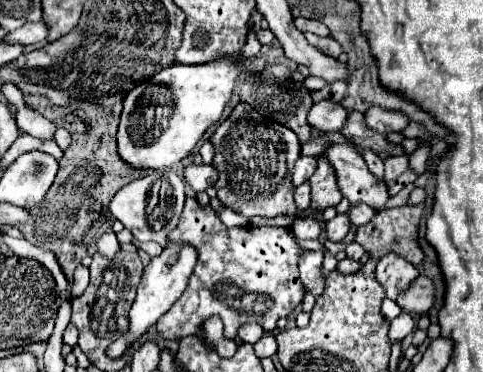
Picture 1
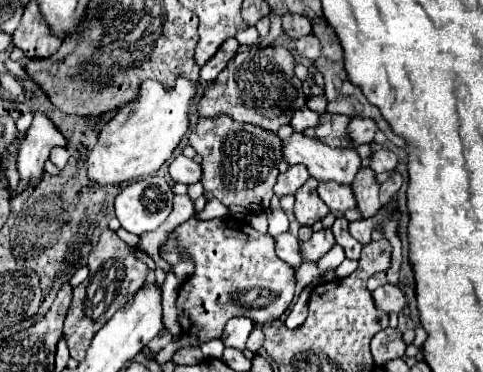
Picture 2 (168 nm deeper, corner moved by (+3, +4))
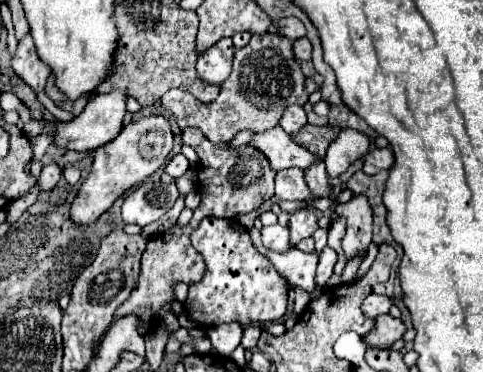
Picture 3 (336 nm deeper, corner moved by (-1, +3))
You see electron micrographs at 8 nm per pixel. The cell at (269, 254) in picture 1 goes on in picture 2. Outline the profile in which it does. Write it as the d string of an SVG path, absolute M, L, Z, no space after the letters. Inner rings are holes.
M196 217L188 219L180 227L176 227L174 233L170 233L168 241L164 243L162 257L174 265L180 261L180 249L186 249L190 257L196 263L194 273L180 285L178 289L178 321L184 333L198 335L200 341L210 341L222 335L224 325L232 317L248 317L256 325L272 323L276 321L292 303L294 297L294 269L282 263L274 251L274 239L272 235L262 235L256 229L252 229L248 223L242 225L240 217L226 217L226 219L210 219L200 221Z

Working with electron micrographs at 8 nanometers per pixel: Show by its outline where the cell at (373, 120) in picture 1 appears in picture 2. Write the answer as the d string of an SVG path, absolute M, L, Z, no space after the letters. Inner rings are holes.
M354 117L348 125L348 139L350 139L350 147L358 147L364 143L372 143L374 133L378 131L376 123L372 119L358 119Z

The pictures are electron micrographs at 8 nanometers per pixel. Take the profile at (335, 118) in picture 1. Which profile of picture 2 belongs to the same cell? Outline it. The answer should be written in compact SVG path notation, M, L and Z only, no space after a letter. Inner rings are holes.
M304 105L302 109L298 109L298 111L292 115L290 127L292 127L294 131L304 131L304 129L308 129L308 127L316 127L316 125L318 125L318 119L320 119L320 115L314 113L314 111L310 111L310 109Z

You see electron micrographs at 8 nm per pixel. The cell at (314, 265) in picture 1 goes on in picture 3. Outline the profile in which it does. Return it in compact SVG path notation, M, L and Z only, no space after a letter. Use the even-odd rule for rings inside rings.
M280 224L264 226L262 228L262 244L268 250L274 250L274 252L288 252L288 250L292 250L292 246L290 246L290 230L280 226Z

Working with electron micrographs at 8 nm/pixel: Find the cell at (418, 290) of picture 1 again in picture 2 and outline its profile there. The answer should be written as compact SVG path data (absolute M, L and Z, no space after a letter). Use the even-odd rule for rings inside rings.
M384 285L378 287L376 291L372 291L372 299L376 303L376 307L384 313L400 313L402 307L406 307L406 297L404 293L398 289L398 285Z

